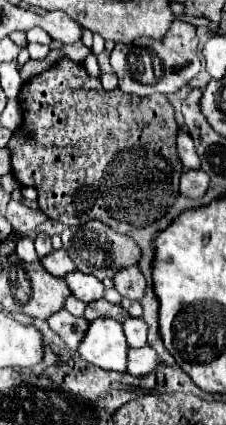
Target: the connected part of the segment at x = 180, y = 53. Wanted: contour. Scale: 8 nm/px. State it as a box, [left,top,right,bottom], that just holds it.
[111,20,201,96]

